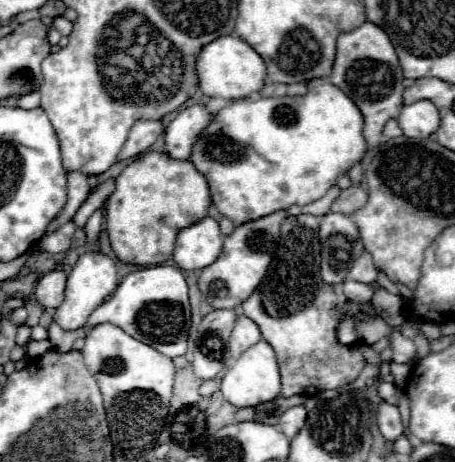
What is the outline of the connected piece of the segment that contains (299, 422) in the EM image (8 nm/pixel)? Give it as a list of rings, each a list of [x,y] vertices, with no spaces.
[[[303,405],[291,407],[291,409],[287,409],[287,411],[281,415],[277,427],[279,427],[289,439],[293,439],[293,437],[297,435],[297,431],[303,427],[305,419],[307,419],[307,409],[305,409]]]

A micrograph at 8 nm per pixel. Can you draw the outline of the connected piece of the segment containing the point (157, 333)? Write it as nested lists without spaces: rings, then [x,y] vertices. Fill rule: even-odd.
[[[157,265],[129,273],[117,287],[117,291],[91,313],[85,323],[93,329],[99,323],[113,323],[125,333],[157,349],[167,357],[179,357],[187,351],[187,333],[191,325],[191,309],[187,297],[187,283],[177,267]]]

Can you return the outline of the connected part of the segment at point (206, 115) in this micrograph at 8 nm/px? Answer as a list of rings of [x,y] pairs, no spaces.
[[[191,105],[177,113],[165,131],[165,153],[173,159],[189,159],[197,135],[213,121],[213,113],[205,105]]]

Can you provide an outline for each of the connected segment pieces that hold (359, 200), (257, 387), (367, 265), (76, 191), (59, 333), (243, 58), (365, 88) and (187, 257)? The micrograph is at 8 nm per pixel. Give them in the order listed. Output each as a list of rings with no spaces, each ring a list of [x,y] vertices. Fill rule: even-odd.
[[[353,185],[353,187],[347,187],[347,189],[341,191],[341,195],[333,203],[331,211],[345,213],[345,215],[353,215],[365,203],[367,203],[367,191],[363,187],[359,187],[359,185]]]
[[[261,339],[259,343],[249,347],[235,361],[235,365],[229,367],[229,371],[225,373],[225,377],[221,381],[221,393],[231,405],[235,405],[239,409],[241,407],[255,407],[259,403],[273,401],[281,393],[281,379],[279,379],[279,367],[277,367],[275,351],[265,339]]]
[[[367,251],[357,259],[357,263],[353,265],[353,269],[349,271],[349,277],[355,279],[355,281],[359,281],[359,283],[369,283],[369,285],[375,283],[377,269],[375,269],[373,259],[371,259],[371,255]]]
[[[71,171],[69,173],[69,197],[67,197],[67,205],[63,207],[61,215],[49,225],[47,233],[53,233],[59,225],[63,225],[69,219],[73,219],[75,211],[83,205],[83,201],[87,199],[87,195],[89,195],[89,179],[87,179],[87,175]]]
[[[51,321],[51,325],[49,325],[49,341],[51,341],[51,345],[53,345],[57,351],[69,351],[69,349],[73,347],[73,341],[75,341],[77,337],[83,337],[83,335],[87,335],[85,329],[65,331],[65,329],[61,329],[55,321]]]
[[[225,35],[203,47],[203,51],[197,57],[197,73],[199,73],[199,87],[205,95],[223,99],[243,99],[261,91],[265,79],[265,61],[241,37]]]
[[[365,21],[361,27],[339,35],[337,53],[339,53],[339,57],[335,59],[333,73],[331,73],[329,81],[333,85],[337,85],[341,91],[345,91],[357,103],[357,107],[361,109],[361,113],[365,117],[365,139],[367,139],[369,147],[375,147],[381,141],[381,133],[383,133],[385,123],[389,119],[397,117],[401,107],[403,107],[403,75],[401,75],[401,65],[399,65],[395,47],[389,41],[389,37],[385,35],[385,31],[381,31],[381,27],[377,27],[375,23]]]
[[[211,217],[183,229],[175,241],[173,259],[183,271],[197,271],[211,265],[223,247],[219,223]]]

